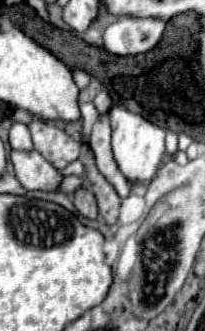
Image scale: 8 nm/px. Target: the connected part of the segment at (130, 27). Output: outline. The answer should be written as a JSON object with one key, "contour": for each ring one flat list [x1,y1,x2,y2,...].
{"contour":[[120,18,104,32,104,48,116,56,138,56,156,48,164,22,156,18]]}

